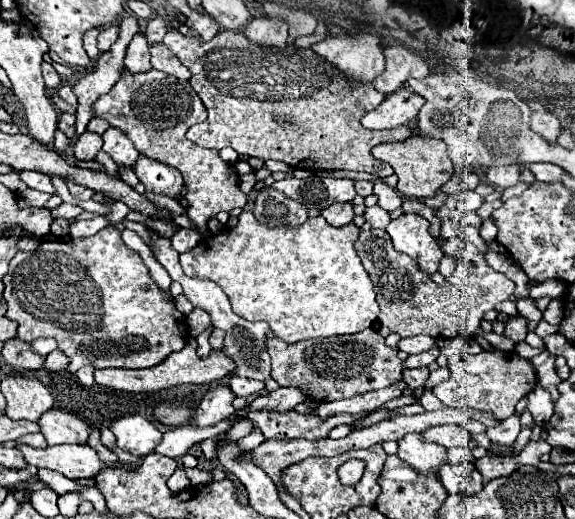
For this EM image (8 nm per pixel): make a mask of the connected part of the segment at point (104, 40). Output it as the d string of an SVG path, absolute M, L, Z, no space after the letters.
M117 24L101 30L101 34L99 34L99 50L101 50L101 52L107 52L107 50L111 48L113 40L117 38L117 34L119 34L119 26L117 26Z

